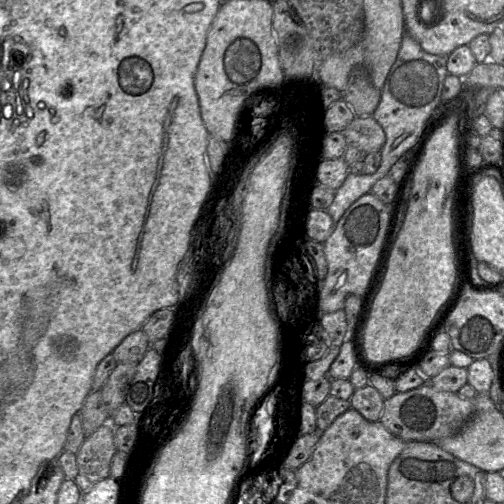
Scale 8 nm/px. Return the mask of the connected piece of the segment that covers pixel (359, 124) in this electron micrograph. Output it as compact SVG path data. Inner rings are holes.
M373 116L355 117L342 133L348 145L357 147L365 155L380 152L386 141L384 130Z

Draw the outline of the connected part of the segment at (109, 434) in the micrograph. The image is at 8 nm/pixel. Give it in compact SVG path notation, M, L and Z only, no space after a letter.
M110 423L102 425L84 439L76 453L78 474L74 479L82 493L109 477L111 461L116 452L114 428Z

